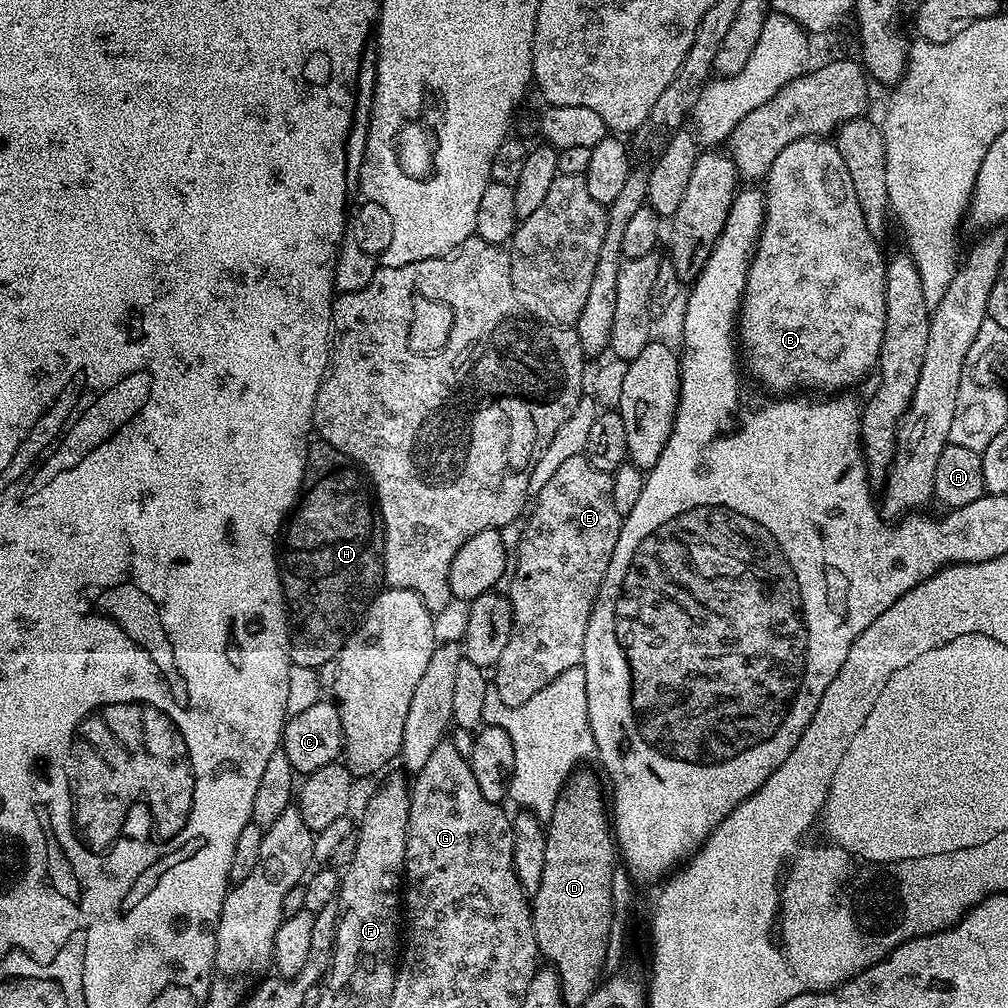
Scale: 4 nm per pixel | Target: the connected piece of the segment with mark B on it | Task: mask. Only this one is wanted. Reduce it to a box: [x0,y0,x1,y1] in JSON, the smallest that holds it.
[738,136,886,394]

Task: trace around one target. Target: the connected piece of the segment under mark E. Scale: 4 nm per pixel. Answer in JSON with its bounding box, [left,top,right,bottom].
[494,455,622,708]

